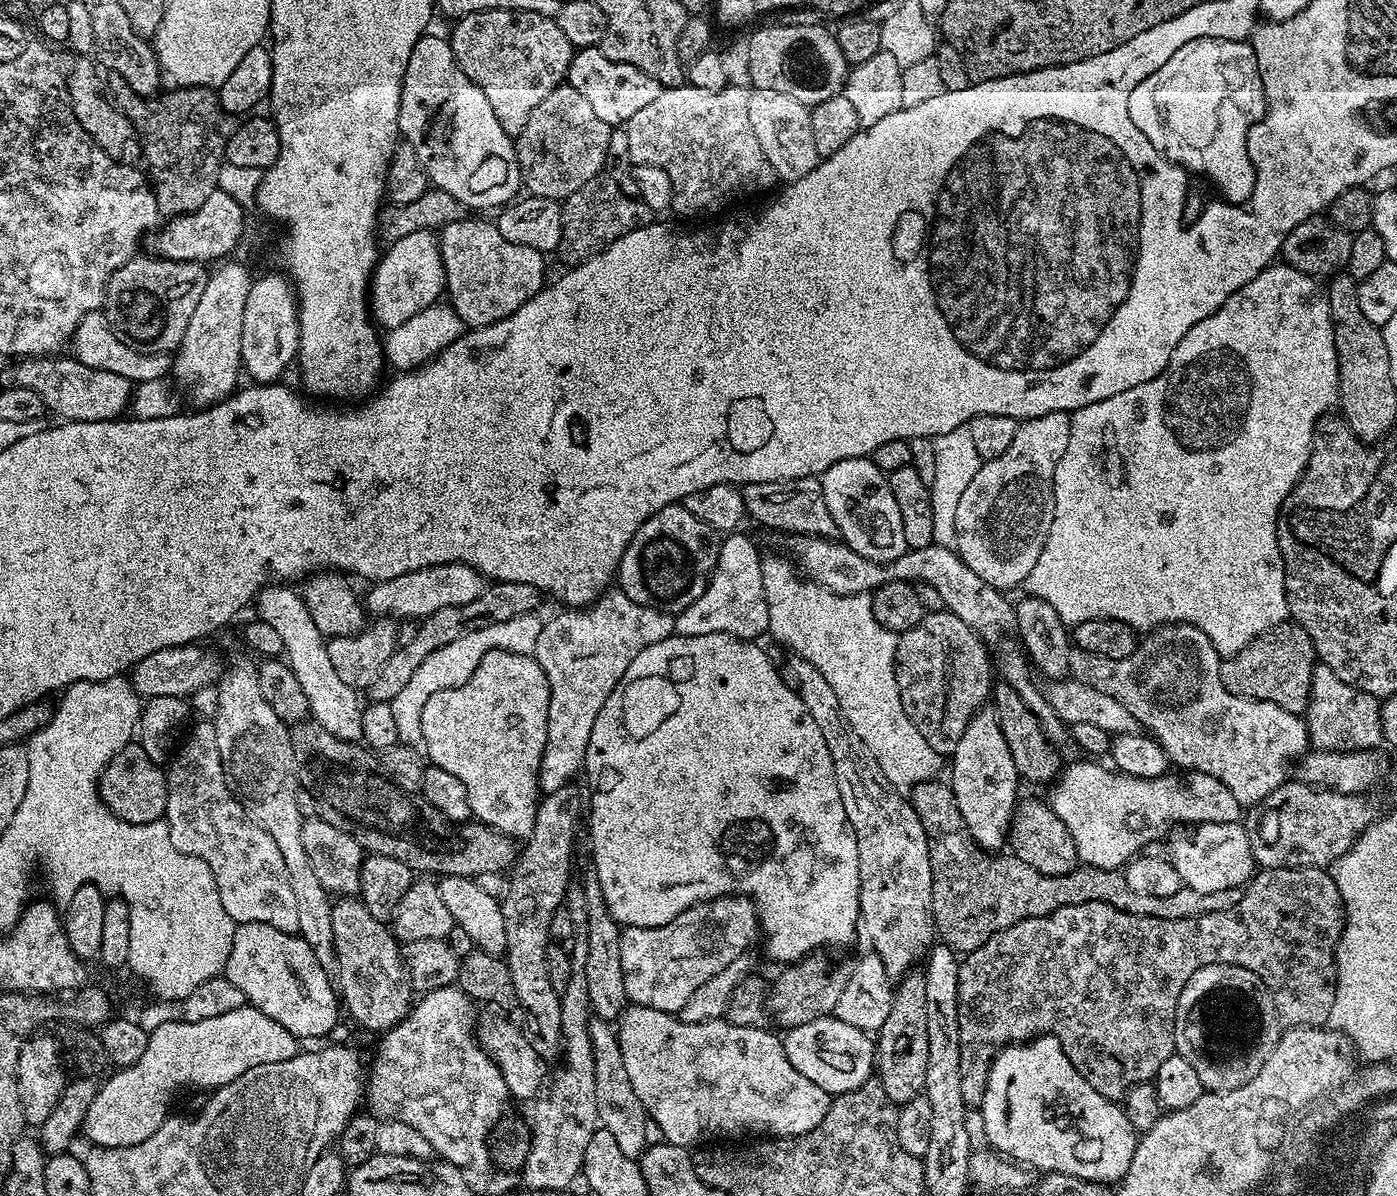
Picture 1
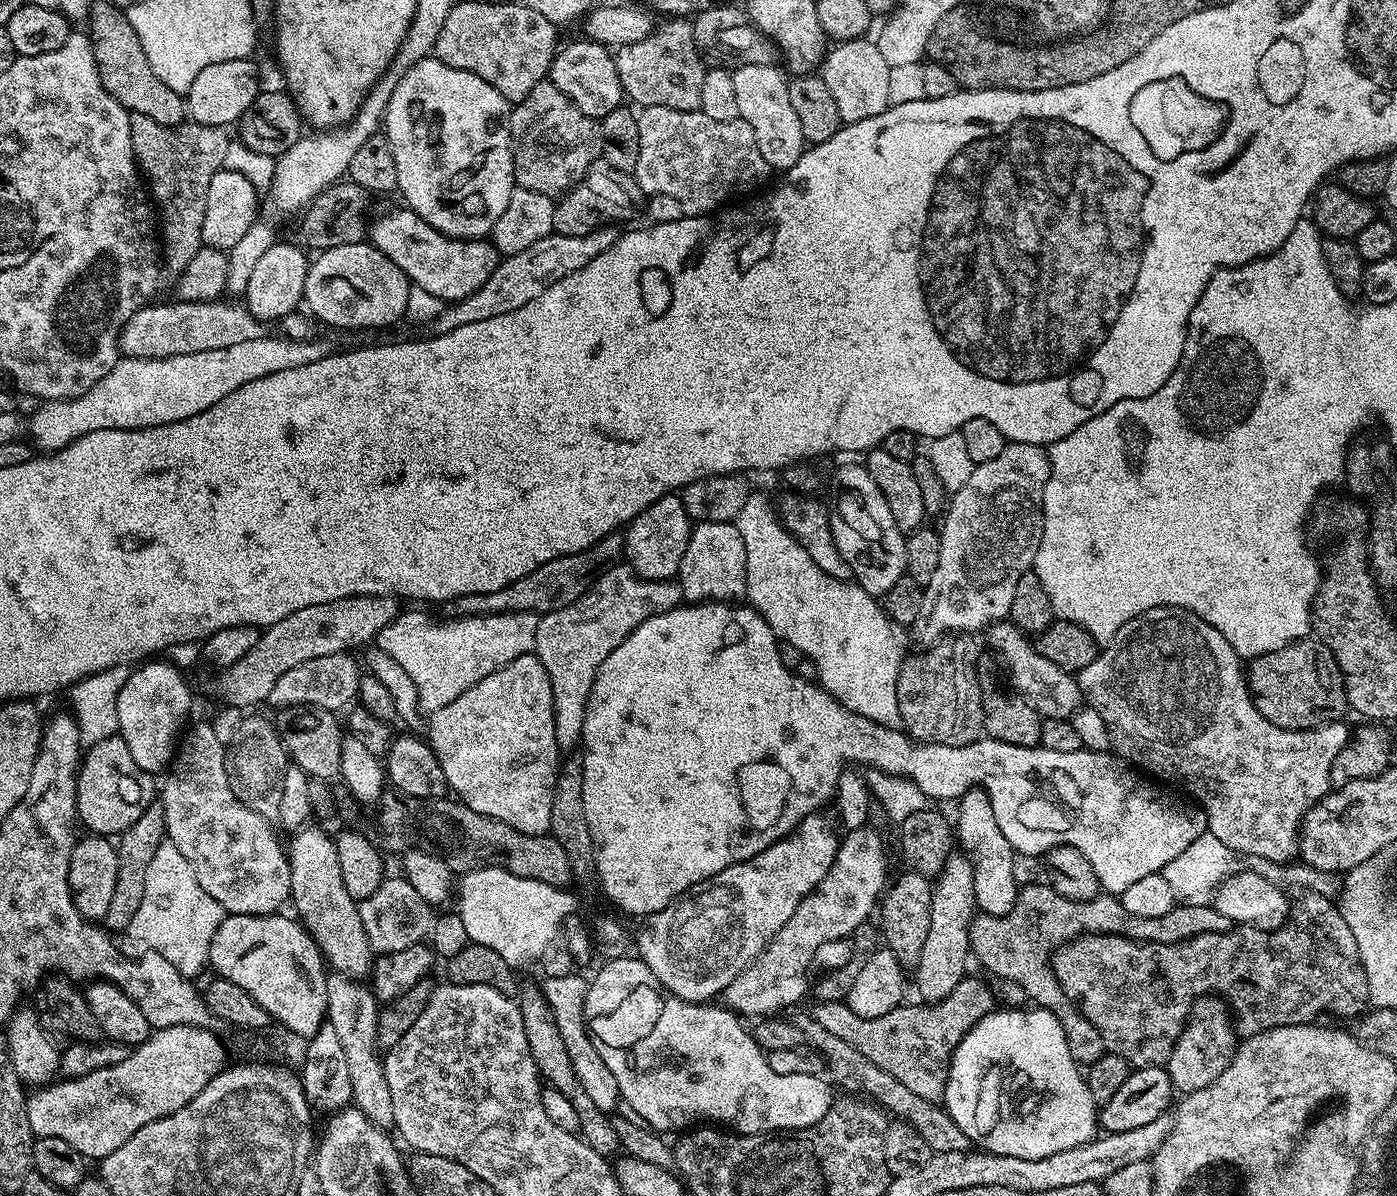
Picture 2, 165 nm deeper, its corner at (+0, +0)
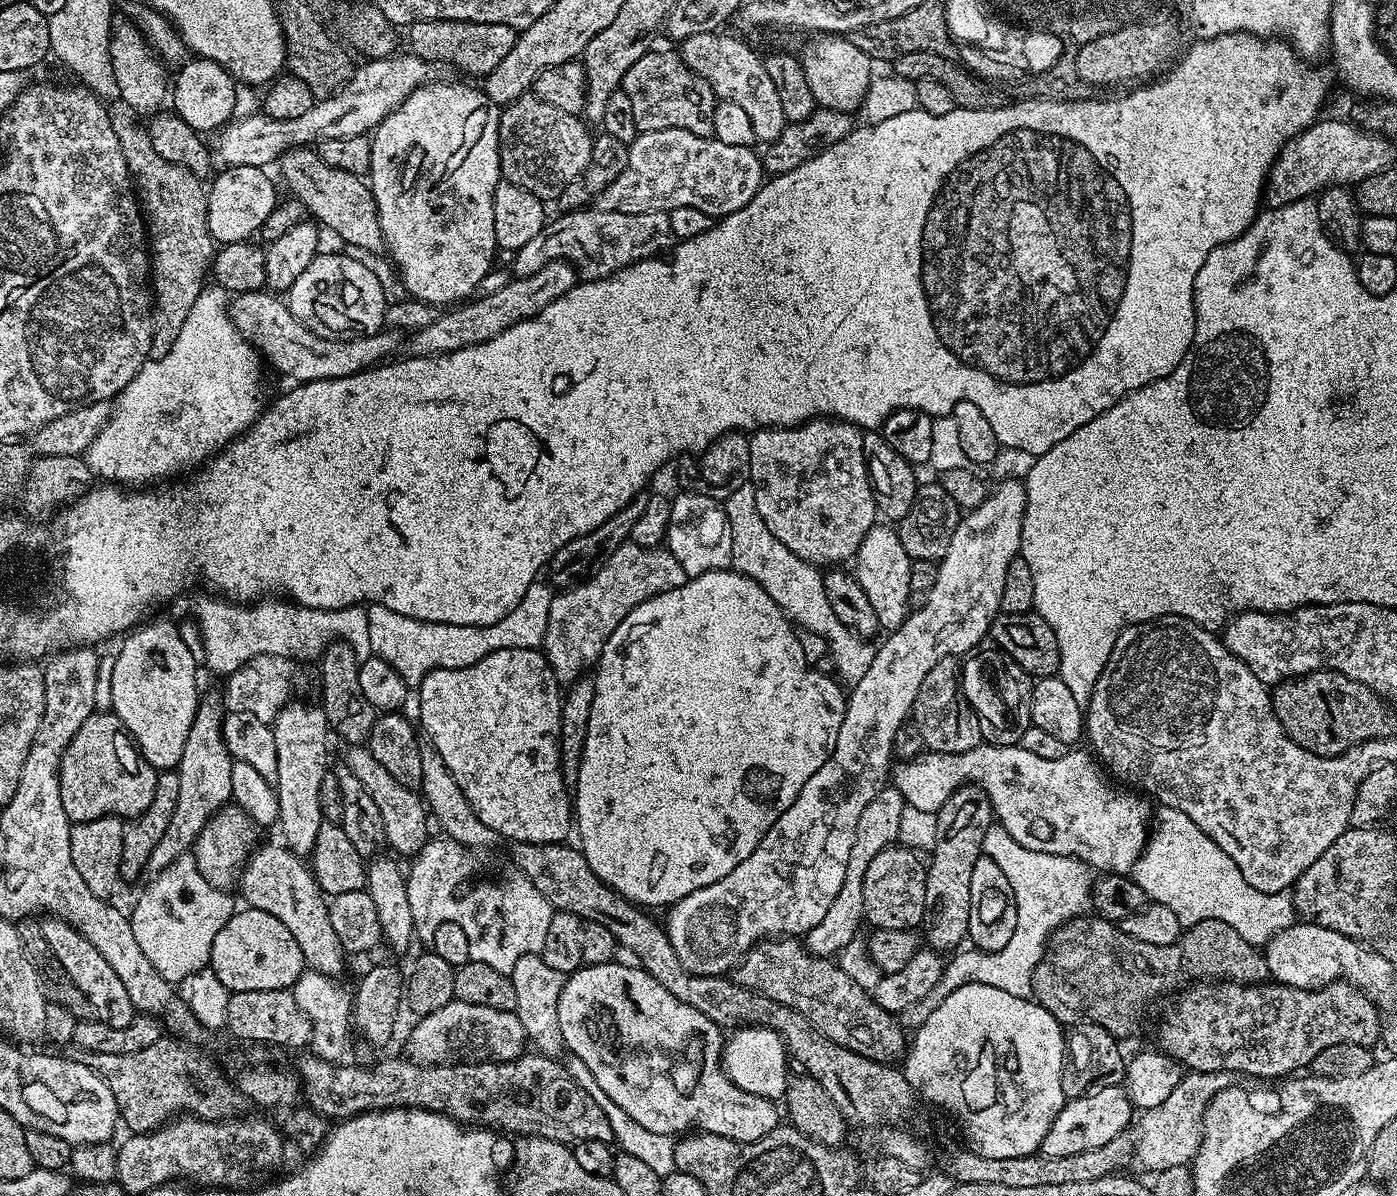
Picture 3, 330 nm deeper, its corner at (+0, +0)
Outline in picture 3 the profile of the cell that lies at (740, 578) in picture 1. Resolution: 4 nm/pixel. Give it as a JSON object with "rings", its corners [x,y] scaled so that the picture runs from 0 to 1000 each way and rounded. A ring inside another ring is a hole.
{"rings":[[[487,410],[485,412],[480,418],[480,440],[477,449],[478,462],[485,467],[493,483],[519,477],[524,471],[524,447],[518,421],[496,411]]]}

